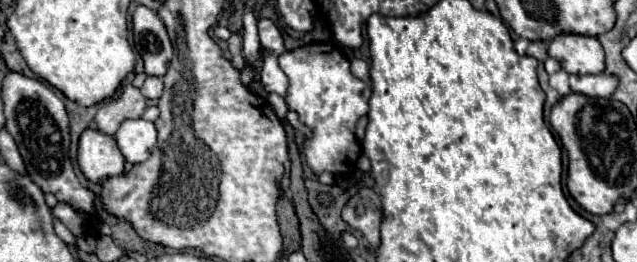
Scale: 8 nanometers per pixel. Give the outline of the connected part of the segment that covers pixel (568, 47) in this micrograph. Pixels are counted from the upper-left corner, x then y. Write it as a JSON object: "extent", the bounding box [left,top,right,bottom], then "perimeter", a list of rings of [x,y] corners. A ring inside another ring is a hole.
{"extent":[549,35,605,75],"perimeter":[[[559,35],[549,43],[549,57],[555,57],[567,73],[597,75],[605,71],[605,53],[595,37]]]}

